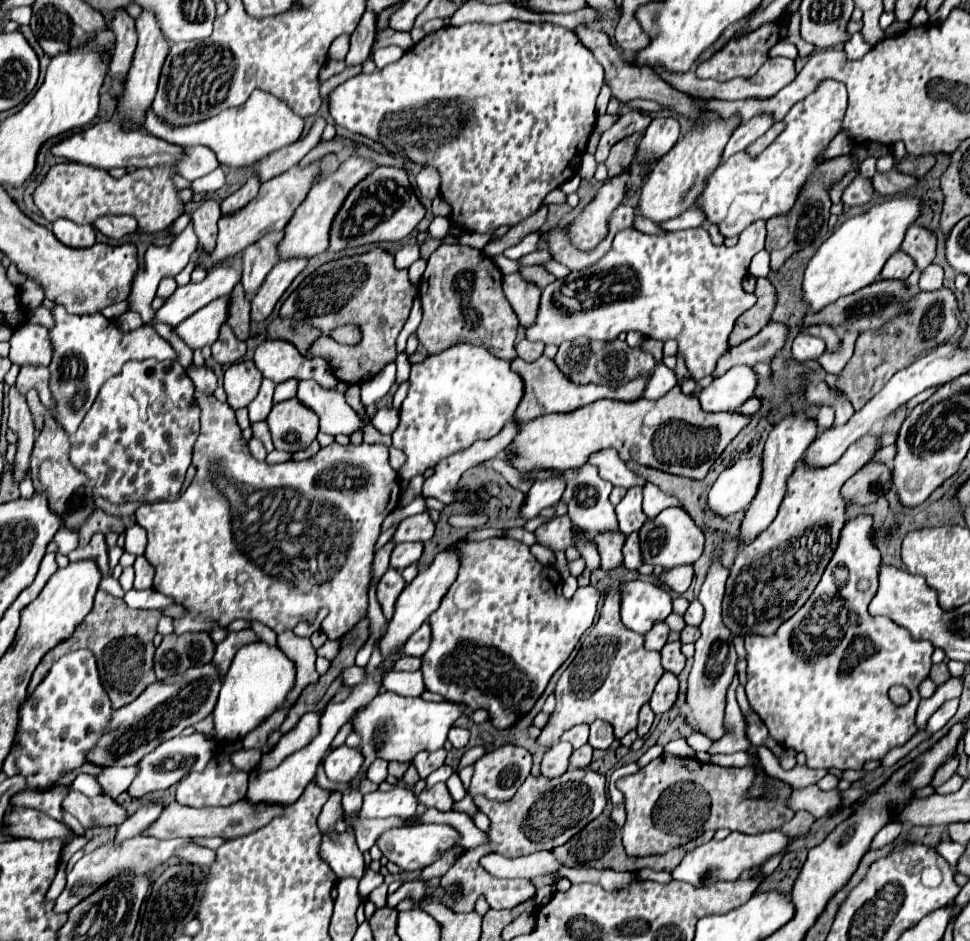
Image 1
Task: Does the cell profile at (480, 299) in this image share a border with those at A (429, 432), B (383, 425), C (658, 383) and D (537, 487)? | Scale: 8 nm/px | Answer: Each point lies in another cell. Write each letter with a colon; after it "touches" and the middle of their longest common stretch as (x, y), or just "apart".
A: touches (454, 346)
B: apart
C: apart
D: apart

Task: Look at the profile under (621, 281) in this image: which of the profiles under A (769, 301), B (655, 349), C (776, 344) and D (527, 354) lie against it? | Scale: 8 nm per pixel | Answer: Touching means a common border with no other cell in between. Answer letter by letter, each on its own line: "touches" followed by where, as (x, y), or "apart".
A: touches (740, 316)
B: touches (654, 338)
C: touches (719, 359)
D: touches (536, 341)

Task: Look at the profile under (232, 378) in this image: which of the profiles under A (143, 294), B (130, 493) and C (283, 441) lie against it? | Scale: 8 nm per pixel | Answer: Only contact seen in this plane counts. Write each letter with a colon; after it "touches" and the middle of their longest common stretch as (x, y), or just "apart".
A: apart
B: apart
C: apart

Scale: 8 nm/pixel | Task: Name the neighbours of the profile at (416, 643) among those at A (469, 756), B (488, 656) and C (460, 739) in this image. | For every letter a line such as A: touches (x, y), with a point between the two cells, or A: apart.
A: apart
B: touches (431, 639)
C: apart

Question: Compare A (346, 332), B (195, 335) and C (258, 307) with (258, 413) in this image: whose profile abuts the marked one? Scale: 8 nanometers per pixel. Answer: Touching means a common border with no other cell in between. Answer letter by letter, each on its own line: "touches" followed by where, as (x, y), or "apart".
A: apart
B: apart
C: apart

